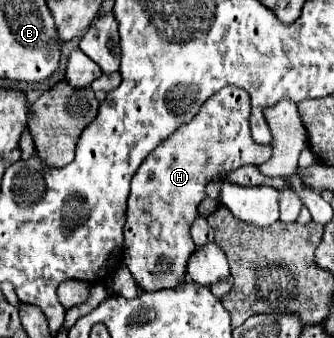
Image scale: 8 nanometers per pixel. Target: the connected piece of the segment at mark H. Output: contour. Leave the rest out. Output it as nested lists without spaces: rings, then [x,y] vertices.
[[[224,87],[202,105],[200,113],[190,123],[182,125],[170,139],[166,139],[160,147],[156,147],[136,171],[132,191],[128,197],[128,221],[124,227],[124,257],[128,271],[132,273],[136,285],[142,291],[178,287],[178,283],[182,283],[182,279],[186,277],[188,259],[196,251],[196,245],[190,239],[190,225],[198,215],[198,203],[206,197],[204,189],[208,181],[216,179],[220,173],[238,169],[242,165],[260,165],[270,157],[272,147],[256,145],[250,137],[248,123],[238,121],[248,117],[250,117],[248,93],[238,87]]]

